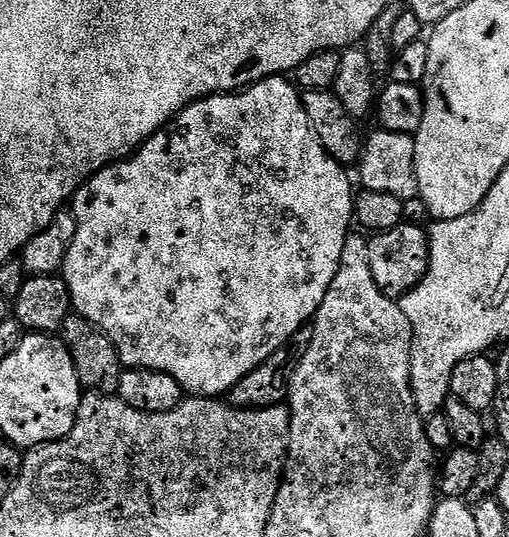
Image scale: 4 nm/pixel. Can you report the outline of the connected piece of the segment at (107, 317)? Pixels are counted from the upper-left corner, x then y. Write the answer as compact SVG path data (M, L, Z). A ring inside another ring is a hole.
M286 75L270 76L248 84L238 92L195 100L179 111L166 128L149 137L125 162L102 168L75 192L75 237L71 239L61 269L71 295L72 309L111 339L124 369L161 370L177 378L184 393L192 397L222 397L234 384L241 382L245 374L291 342L299 327L306 320L308 323L321 302L325 302L325 294L339 269L341 250L345 250L345 242L353 228L355 196L351 192L351 180L343 172L346 172L344 165L337 163L321 146L309 122L309 114L305 114L300 89Z

